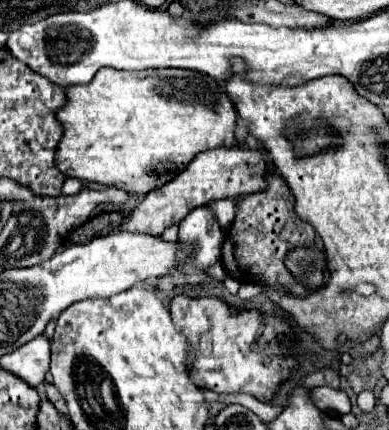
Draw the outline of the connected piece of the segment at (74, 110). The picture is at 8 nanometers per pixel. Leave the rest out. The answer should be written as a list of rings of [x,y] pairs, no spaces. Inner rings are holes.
[[[101,68],[95,76],[95,80],[91,80],[91,84],[83,84],[83,86],[75,86],[75,88],[67,88],[67,104],[65,108],[59,110],[59,120],[63,120],[63,128],[65,134],[57,146],[57,164],[59,170],[65,176],[73,176],[79,178],[83,182],[97,182],[97,184],[105,184],[105,186],[115,186],[121,190],[127,190],[131,194],[147,194],[151,190],[161,188],[163,184],[171,182],[179,172],[183,172],[183,168],[187,168],[187,164],[205,150],[211,148],[231,148],[231,146],[239,146],[239,140],[235,136],[235,128],[237,128],[237,112],[223,88],[223,84],[219,80],[211,80],[211,76],[203,76],[199,72],[187,72],[187,70],[179,70],[179,68],[149,68],[149,70],[117,70],[117,68]]]

